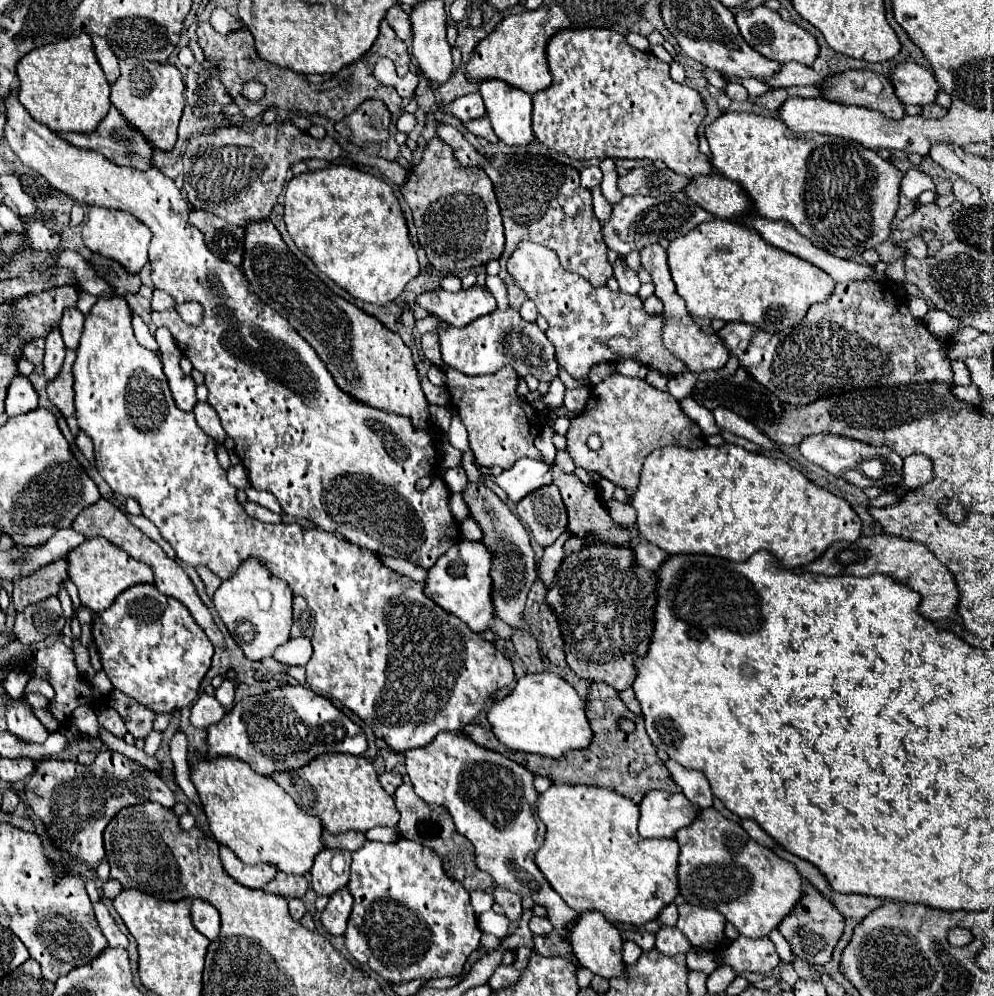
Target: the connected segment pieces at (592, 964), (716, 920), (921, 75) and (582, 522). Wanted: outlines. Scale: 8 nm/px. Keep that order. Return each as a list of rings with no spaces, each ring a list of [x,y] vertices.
[[[599,911],[579,913],[577,921],[573,921],[571,927],[567,929],[567,941],[573,947],[573,953],[579,959],[581,967],[587,967],[595,975],[603,975],[607,979],[621,975],[621,971],[623,971],[623,963],[621,963],[621,943],[623,943],[621,931],[613,923],[609,923],[605,919],[605,915],[601,915]]]
[[[681,905],[677,929],[683,931],[695,949],[717,949],[725,943],[725,917],[717,911]]]
[[[901,63],[891,73],[891,83],[895,87],[897,97],[905,105],[931,105],[937,101],[939,83],[933,73],[917,63]]]
[[[555,465],[551,467],[551,473],[553,473],[553,483],[559,487],[567,509],[569,517],[567,531],[571,533],[571,537],[583,539],[583,545],[589,543],[589,545],[615,545],[615,547],[633,547],[639,541],[639,531],[635,527],[621,527],[611,519],[595,485],[583,485],[575,473],[569,475]]]

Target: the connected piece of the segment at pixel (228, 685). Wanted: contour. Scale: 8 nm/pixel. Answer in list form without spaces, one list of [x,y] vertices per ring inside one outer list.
[[[223,681],[221,687],[215,691],[215,697],[217,701],[223,705],[223,707],[229,707],[233,703],[233,697],[235,697],[235,685],[231,681]]]

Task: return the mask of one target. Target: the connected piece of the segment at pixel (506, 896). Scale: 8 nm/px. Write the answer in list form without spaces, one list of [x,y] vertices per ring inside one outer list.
[[[497,887],[493,897],[495,897],[495,901],[503,907],[503,911],[505,911],[505,915],[507,915],[509,921],[517,921],[517,919],[521,917],[523,907],[521,907],[521,897],[519,897],[517,893],[511,893],[511,891],[507,891],[507,889]]]

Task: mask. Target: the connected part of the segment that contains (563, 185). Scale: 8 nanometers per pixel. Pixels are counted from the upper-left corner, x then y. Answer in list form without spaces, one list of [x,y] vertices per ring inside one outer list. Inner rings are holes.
[[[437,123],[437,131],[439,131],[439,137],[447,145],[451,145],[459,163],[465,163],[465,167],[483,169],[487,173],[487,177],[493,181],[497,203],[499,203],[501,217],[503,217],[503,227],[505,227],[505,251],[499,259],[499,263],[501,263],[499,277],[507,283],[511,307],[519,309],[527,301],[525,291],[515,283],[515,279],[507,273],[507,267],[505,267],[507,259],[511,257],[511,253],[515,251],[519,241],[533,241],[543,247],[551,247],[559,255],[559,261],[565,271],[581,275],[595,287],[607,285],[607,279],[613,277],[613,269],[607,261],[609,249],[603,241],[601,227],[605,225],[605,219],[613,217],[613,209],[605,203],[605,197],[601,195],[599,187],[595,187],[593,191],[581,187],[579,171],[575,167],[563,165],[551,157],[535,157],[535,155],[485,157],[455,127]],[[591,193],[593,193],[593,199],[591,199]],[[575,195],[579,195],[583,199],[583,207],[575,215],[567,215],[563,211],[563,205],[569,197],[575,197]],[[593,205],[595,205],[595,213],[593,213]]]

